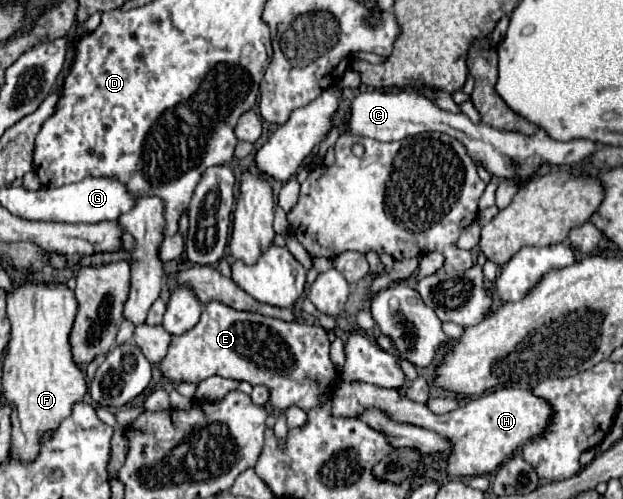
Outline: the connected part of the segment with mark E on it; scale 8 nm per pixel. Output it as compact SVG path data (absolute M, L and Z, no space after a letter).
M208 302L202 308L200 320L196 326L192 326L186 334L172 336L172 342L168 346L166 356L162 362L158 362L158 368L164 378L170 382L202 382L214 374L222 378L232 378L232 380L246 380L252 386L264 384L270 388L270 404L274 412L280 412L284 408L290 408L292 404L300 406L302 410L310 410L318 404L318 396L322 392L332 392L334 390L334 380L336 380L336 370L334 364L330 362L328 356L330 350L330 340L324 328L320 326L310 326L302 322L284 322L276 320L270 316L262 316L256 312L240 312L234 310L222 302Z

